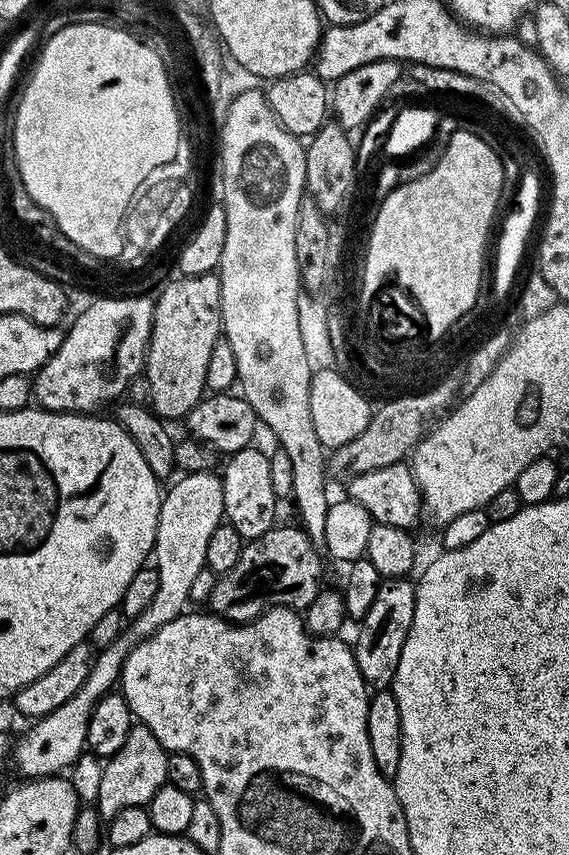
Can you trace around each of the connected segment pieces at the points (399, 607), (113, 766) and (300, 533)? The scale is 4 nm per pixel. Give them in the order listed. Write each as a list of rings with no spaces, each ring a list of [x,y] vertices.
[[[392,578],[381,583],[374,604],[361,623],[358,642],[355,641],[354,651],[362,678],[373,689],[384,690],[391,685],[397,672],[398,660],[405,644],[406,634],[414,618],[414,602],[416,601],[415,583],[408,578]]]
[[[133,723],[132,729],[126,736],[126,742],[113,756],[104,760],[102,783],[98,789],[98,798],[95,809],[100,813],[100,819],[107,822],[115,818],[118,810],[127,808],[143,808],[168,783],[166,766],[168,765],[169,751],[154,738],[154,734],[144,724]]]
[[[273,526],[266,534],[247,541],[233,569],[217,579],[206,603],[215,615],[231,620],[233,624],[249,624],[260,616],[260,600],[265,600],[268,606],[306,610],[310,602],[318,598],[325,583],[321,549],[303,527],[280,527]]]

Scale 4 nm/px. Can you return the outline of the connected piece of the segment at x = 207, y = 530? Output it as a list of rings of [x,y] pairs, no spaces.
[[[215,471],[181,475],[181,480],[172,489],[163,493],[160,502],[160,517],[158,518],[158,530],[156,531],[156,547],[154,549],[154,567],[158,570],[158,595],[150,606],[142,614],[131,617],[130,623],[123,629],[123,632],[113,644],[99,649],[95,653],[92,661],[92,669],[78,694],[70,698],[70,702],[65,702],[54,710],[54,714],[46,714],[43,720],[37,720],[31,725],[32,729],[14,744],[14,762],[16,758],[16,768],[24,778],[39,778],[42,776],[55,776],[71,769],[77,758],[85,751],[87,745],[87,727],[90,726],[92,711],[101,697],[111,693],[117,687],[120,672],[124,668],[126,658],[135,644],[141,644],[146,638],[150,638],[166,622],[174,622],[174,618],[185,615],[190,604],[190,586],[193,585],[194,578],[206,566],[206,546],[210,542],[210,534],[224,520],[224,499],[222,498],[222,479],[215,476]]]

